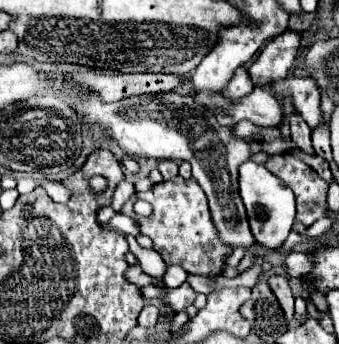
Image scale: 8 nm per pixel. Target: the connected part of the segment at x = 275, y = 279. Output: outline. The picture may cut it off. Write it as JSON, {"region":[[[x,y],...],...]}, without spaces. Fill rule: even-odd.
{"region":[[[273,274],[269,278],[269,286],[271,286],[273,294],[277,296],[277,300],[279,300],[281,308],[285,312],[285,320],[289,322],[295,316],[295,312],[293,312],[293,302],[295,300],[293,300],[293,294],[291,294],[291,288],[289,288],[289,280],[281,274]]]}

